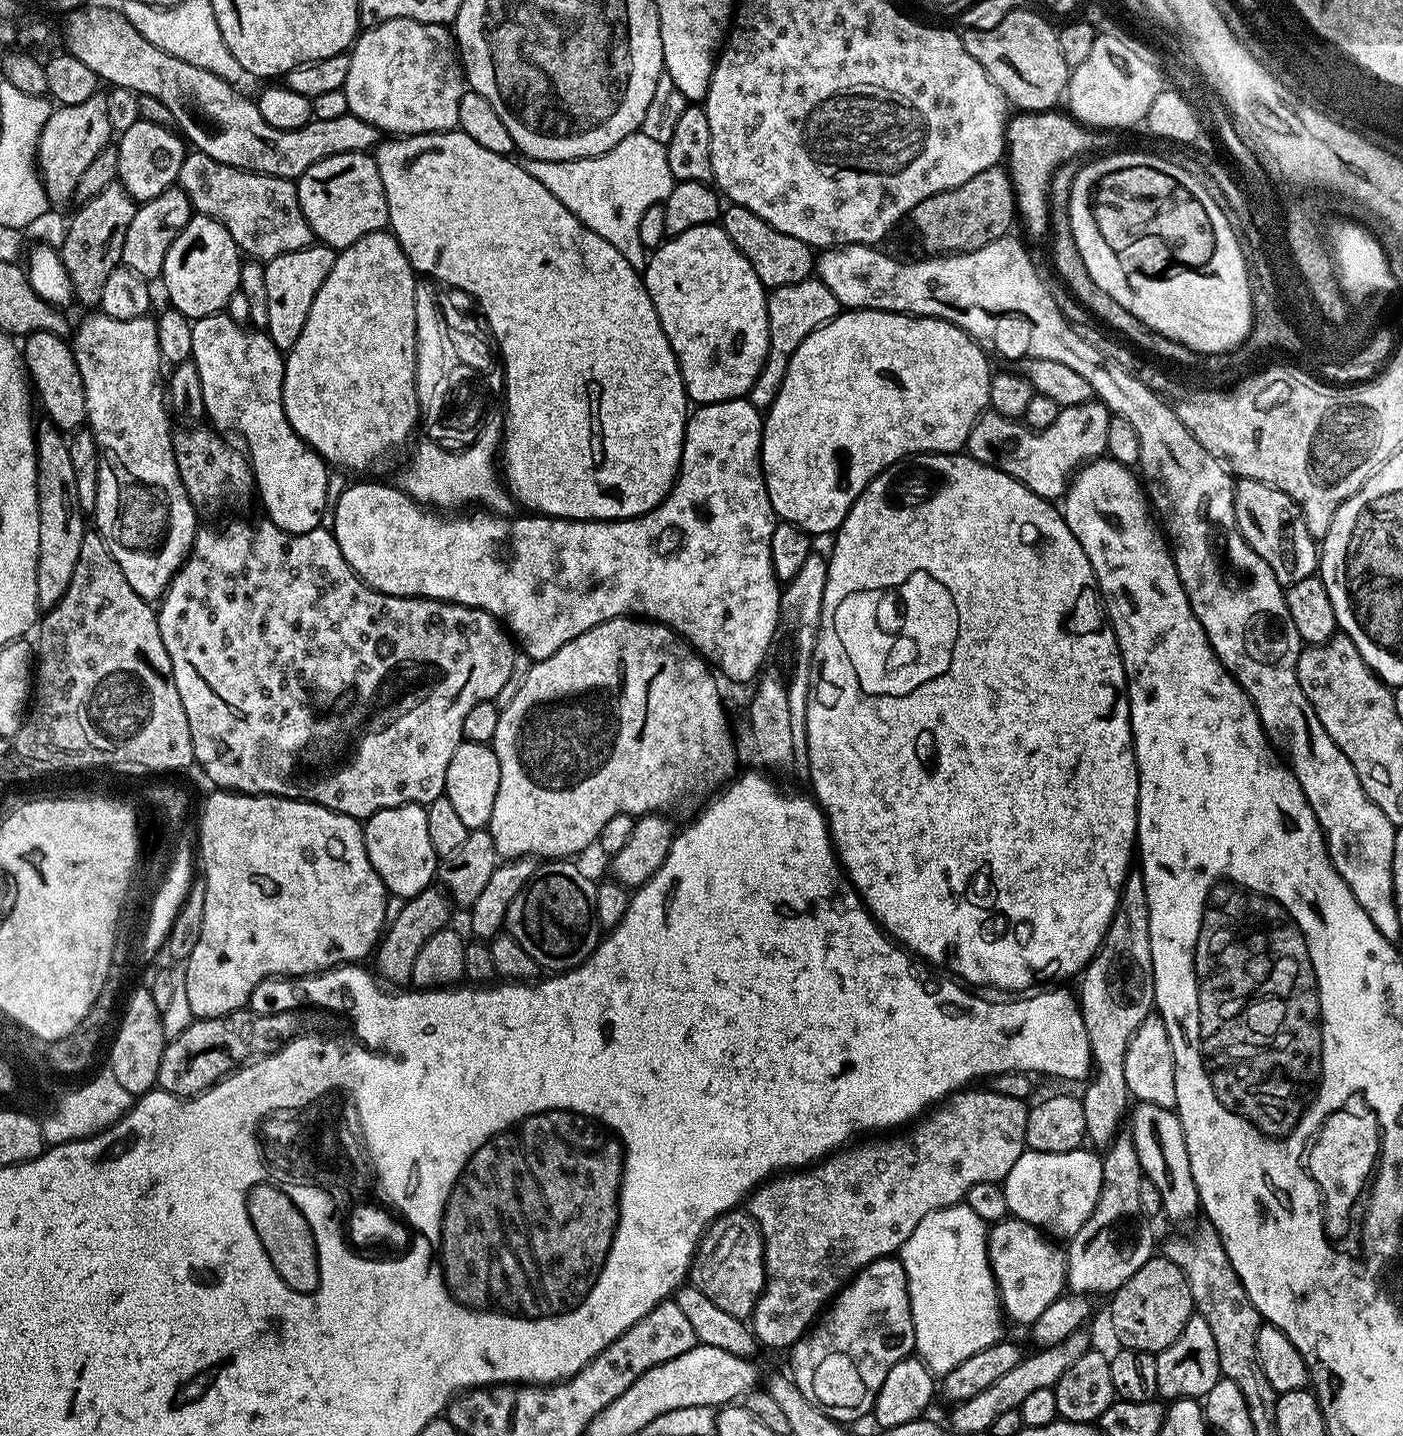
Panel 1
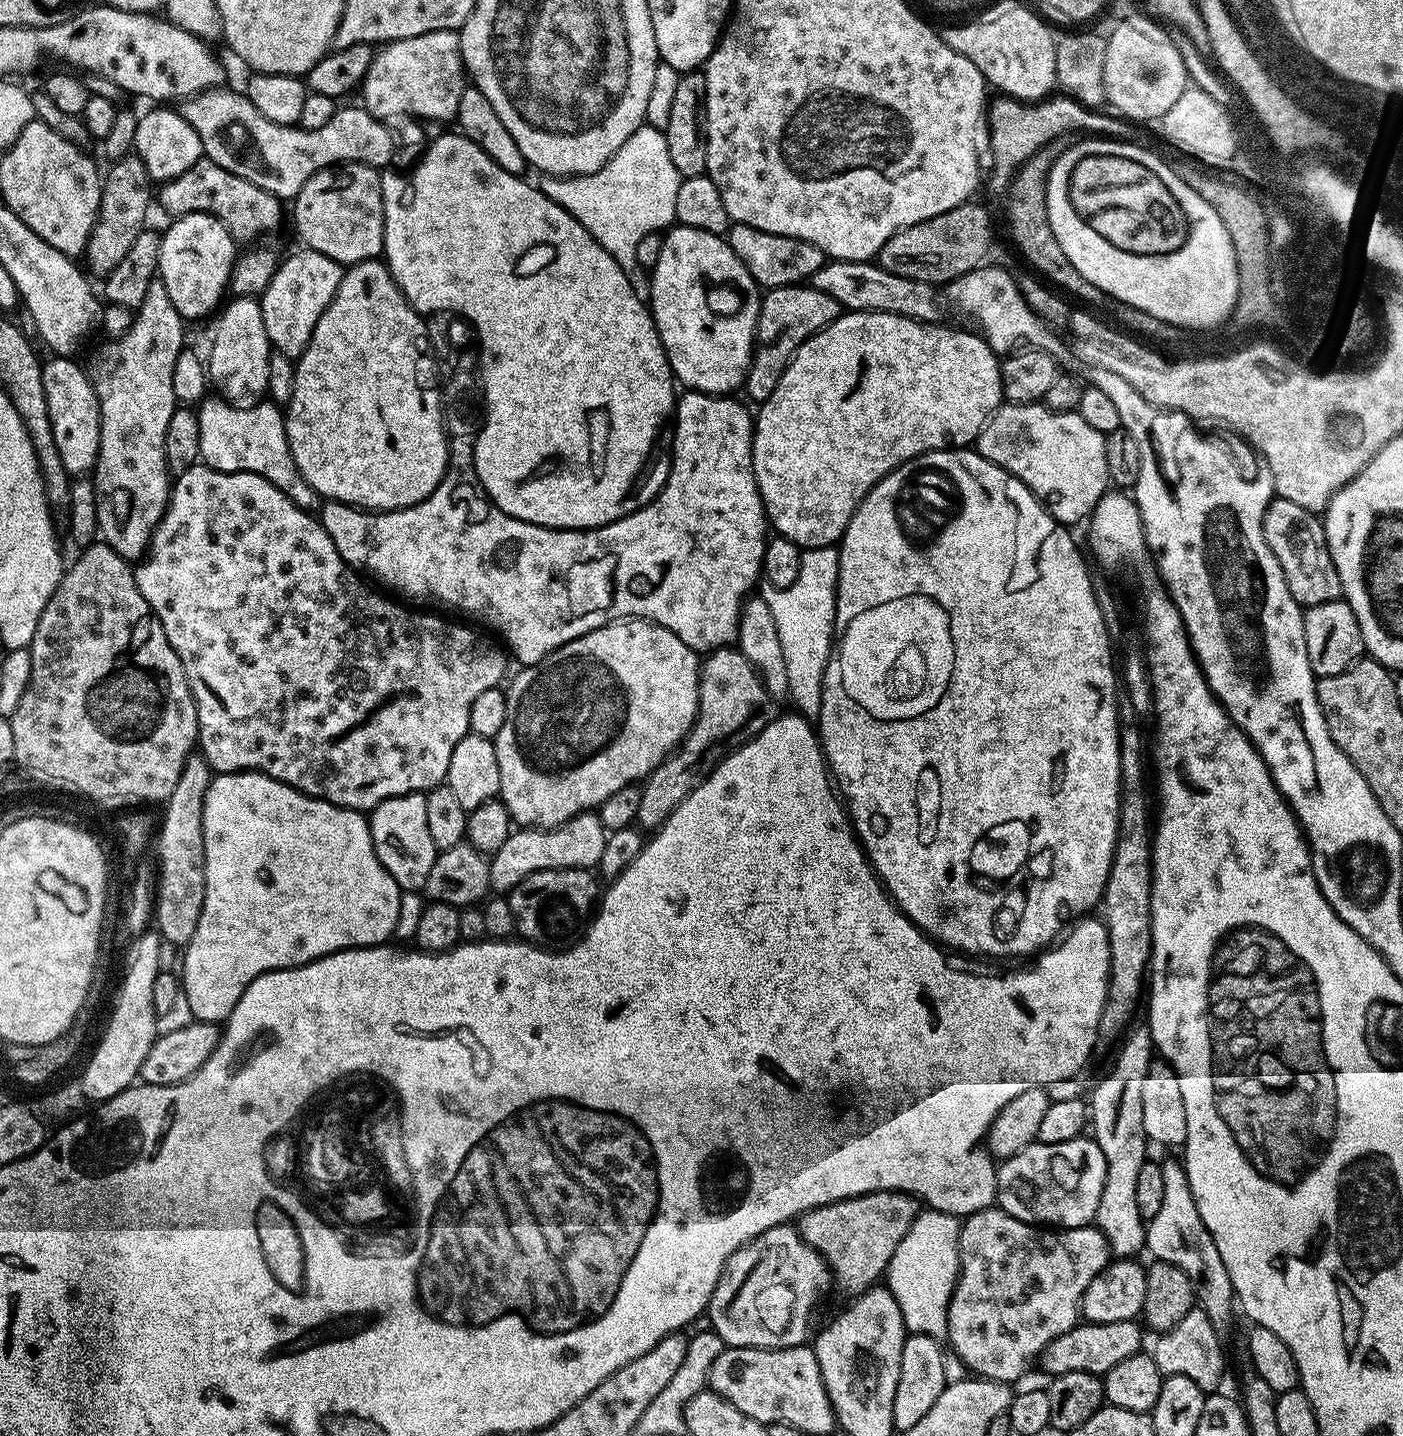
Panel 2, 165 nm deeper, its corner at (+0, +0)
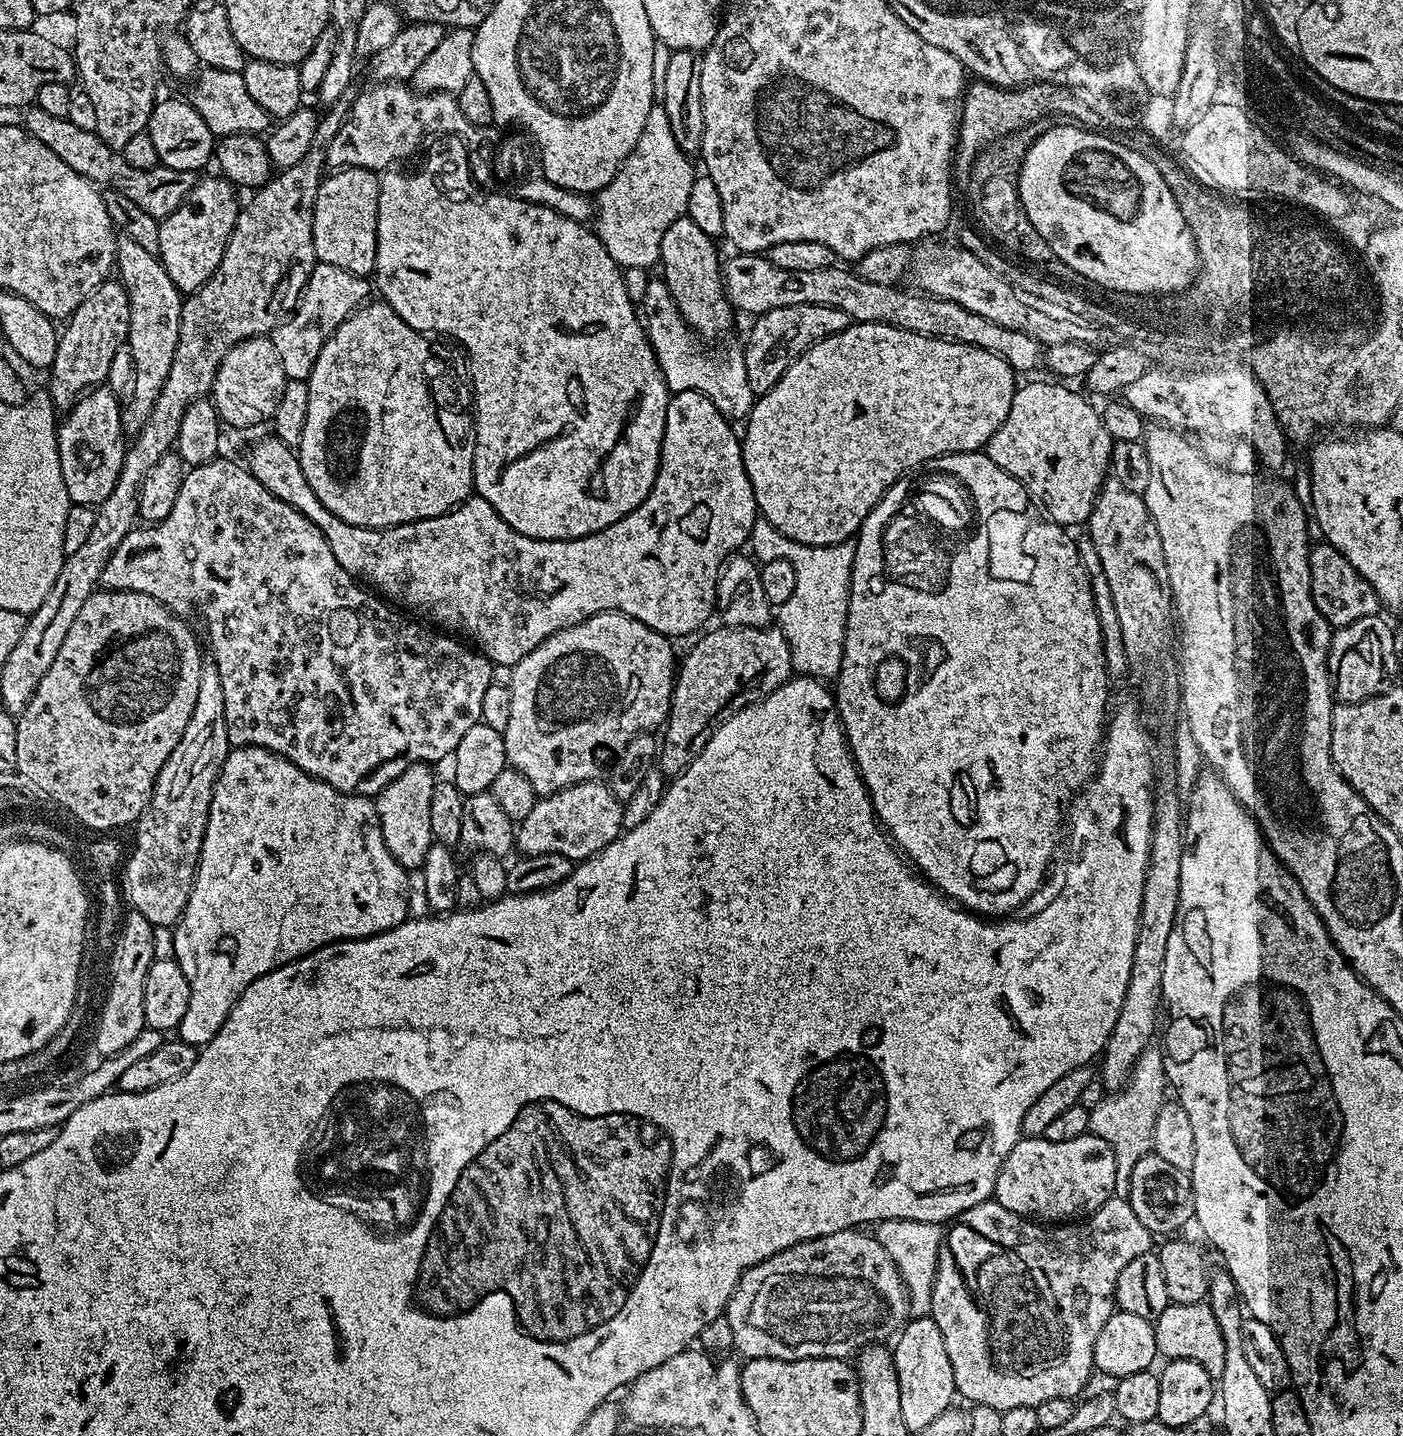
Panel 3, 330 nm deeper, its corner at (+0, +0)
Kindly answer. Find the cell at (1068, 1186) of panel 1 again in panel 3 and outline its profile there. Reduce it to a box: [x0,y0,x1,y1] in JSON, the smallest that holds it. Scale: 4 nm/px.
[994,1134,1116,1222]

